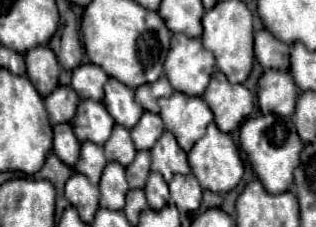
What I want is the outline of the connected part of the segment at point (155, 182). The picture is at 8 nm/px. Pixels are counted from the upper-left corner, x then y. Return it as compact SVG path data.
M154 171L148 175L148 181L144 185L144 193L146 193L146 201L152 209L162 209L170 199L166 181L162 179L162 175L158 175Z

